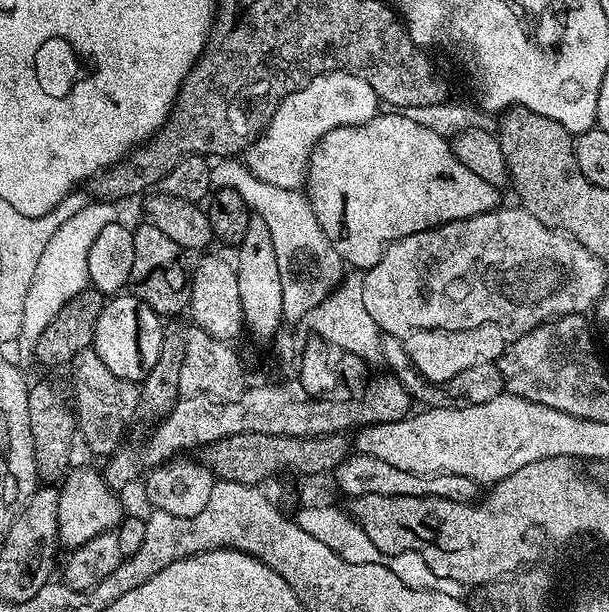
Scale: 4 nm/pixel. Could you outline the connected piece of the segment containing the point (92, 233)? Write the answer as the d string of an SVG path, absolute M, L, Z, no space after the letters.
M88 201L84 208L70 221L62 221L62 226L50 237L46 250L34 268L34 281L30 281L30 293L26 297L26 313L22 317L22 336L25 340L35 341L50 325L50 321L56 316L69 301L89 290L88 258L90 247L98 238L98 233L106 229L106 225L117 222L117 204L112 201Z

